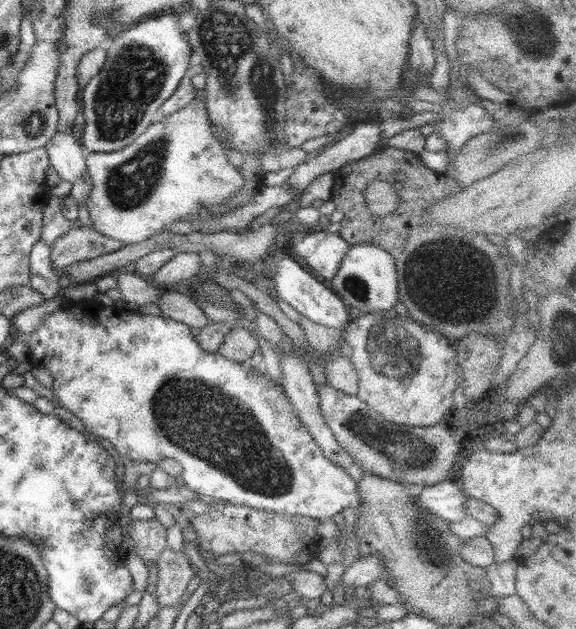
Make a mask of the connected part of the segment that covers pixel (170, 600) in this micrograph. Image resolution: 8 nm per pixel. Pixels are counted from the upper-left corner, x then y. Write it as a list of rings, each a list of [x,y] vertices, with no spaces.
[[[168,547],[158,557],[158,569],[156,597],[159,607],[175,606],[194,577],[191,563],[182,551],[173,551]]]

